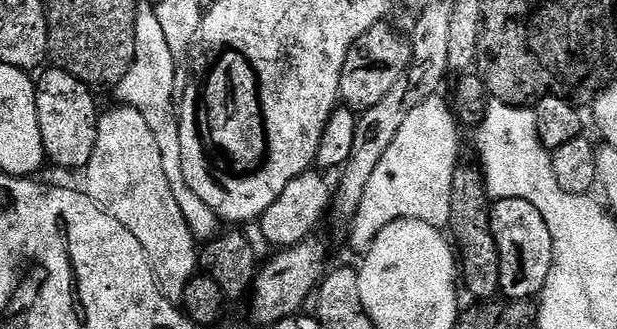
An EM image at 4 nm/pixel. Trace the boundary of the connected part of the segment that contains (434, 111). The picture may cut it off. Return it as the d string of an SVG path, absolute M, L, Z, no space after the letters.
M435 95L413 108L405 116L388 151L378 161L349 226L351 248L357 256L366 254L373 240L389 223L401 219L419 220L438 230L449 226L452 174L459 165L457 154L461 142L453 114L442 98L442 95Z

